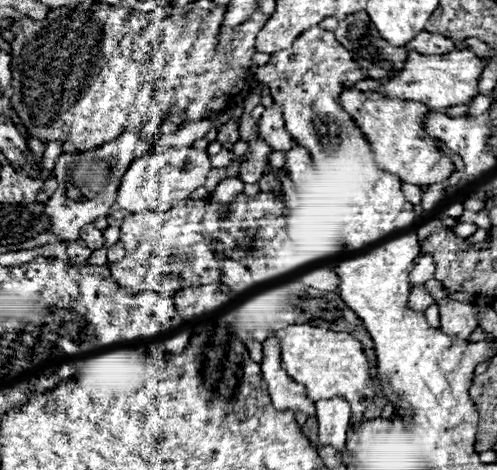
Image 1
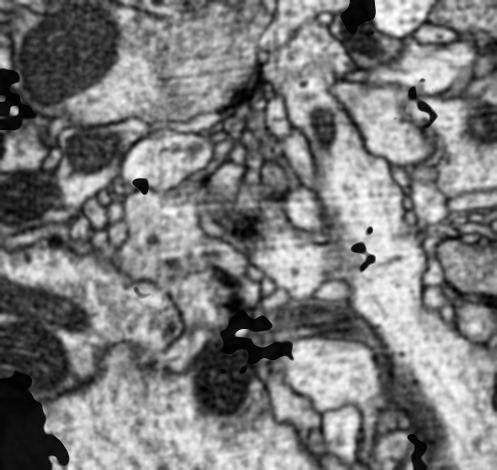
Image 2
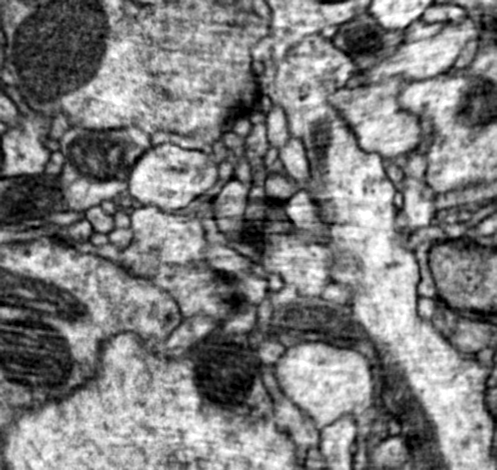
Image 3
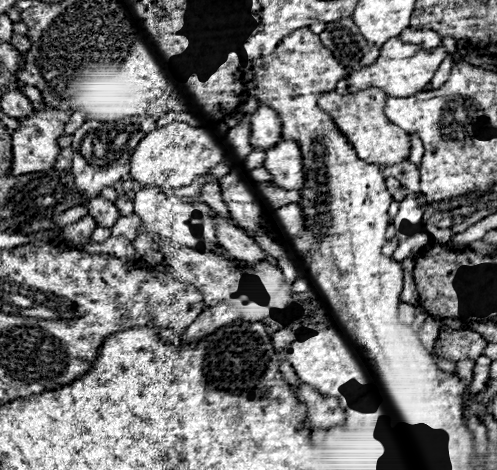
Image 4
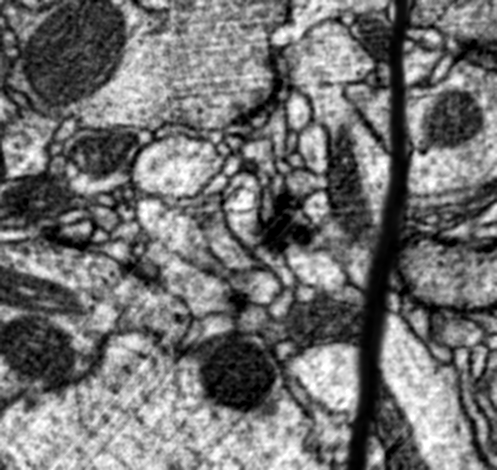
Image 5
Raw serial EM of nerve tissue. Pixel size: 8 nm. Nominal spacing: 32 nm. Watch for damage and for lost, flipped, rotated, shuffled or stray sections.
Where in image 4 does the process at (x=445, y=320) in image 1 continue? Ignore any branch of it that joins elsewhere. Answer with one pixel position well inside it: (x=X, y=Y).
(x=458, y=345)

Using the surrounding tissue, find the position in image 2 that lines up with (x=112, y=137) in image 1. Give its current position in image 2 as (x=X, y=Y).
(x=118, y=119)

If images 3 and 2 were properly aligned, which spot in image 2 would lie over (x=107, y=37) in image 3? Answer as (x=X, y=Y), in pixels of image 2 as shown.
(x=121, y=48)

